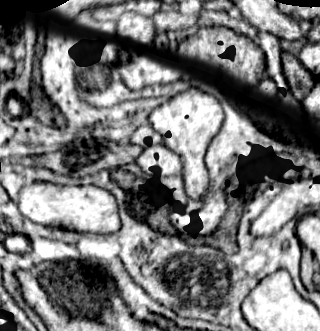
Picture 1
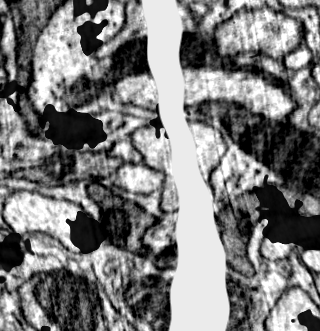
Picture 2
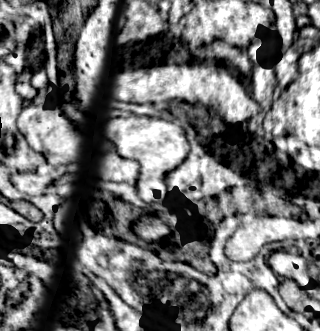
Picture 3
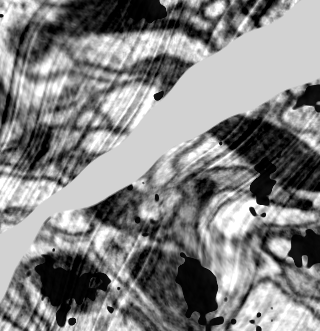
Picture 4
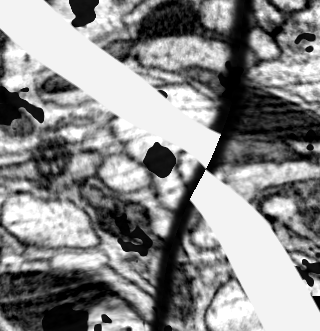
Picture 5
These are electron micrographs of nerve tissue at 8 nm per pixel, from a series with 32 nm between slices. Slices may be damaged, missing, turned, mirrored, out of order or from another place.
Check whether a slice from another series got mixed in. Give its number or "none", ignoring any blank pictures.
none

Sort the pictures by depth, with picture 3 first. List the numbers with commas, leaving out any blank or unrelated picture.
3, 2, 4, 1, 5

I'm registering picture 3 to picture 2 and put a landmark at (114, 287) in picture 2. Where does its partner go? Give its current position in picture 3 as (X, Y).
(115, 280)

